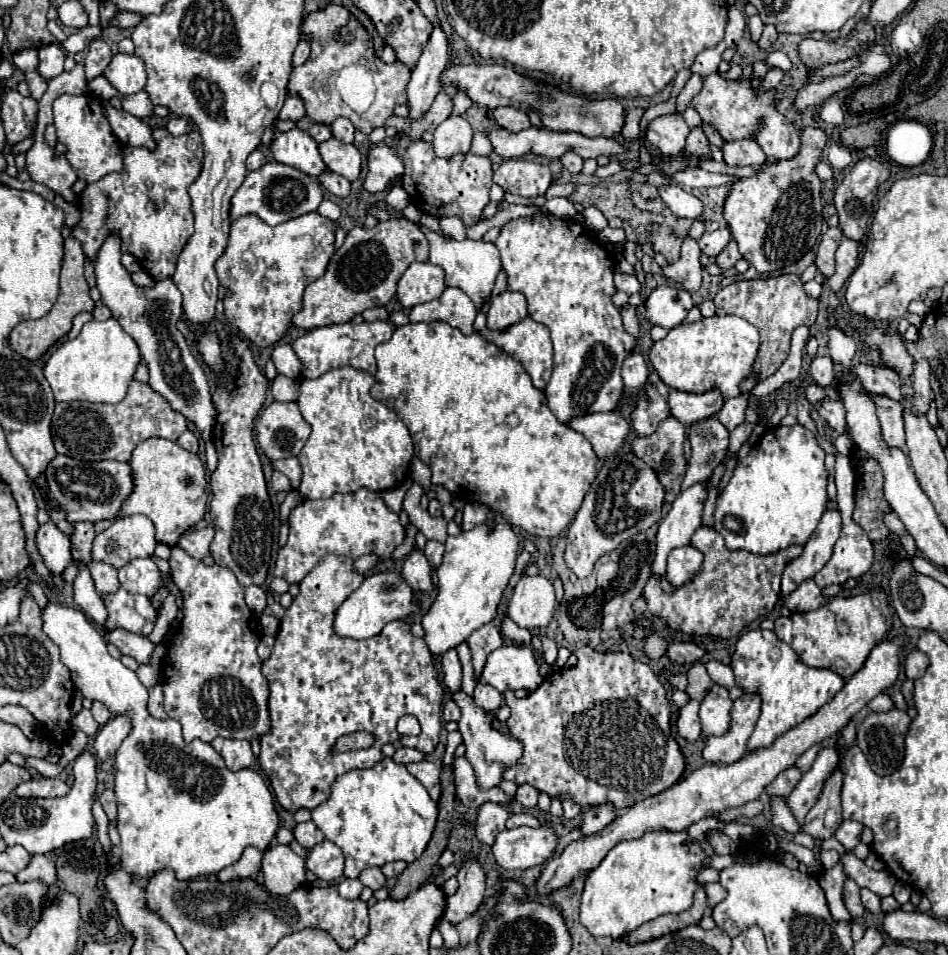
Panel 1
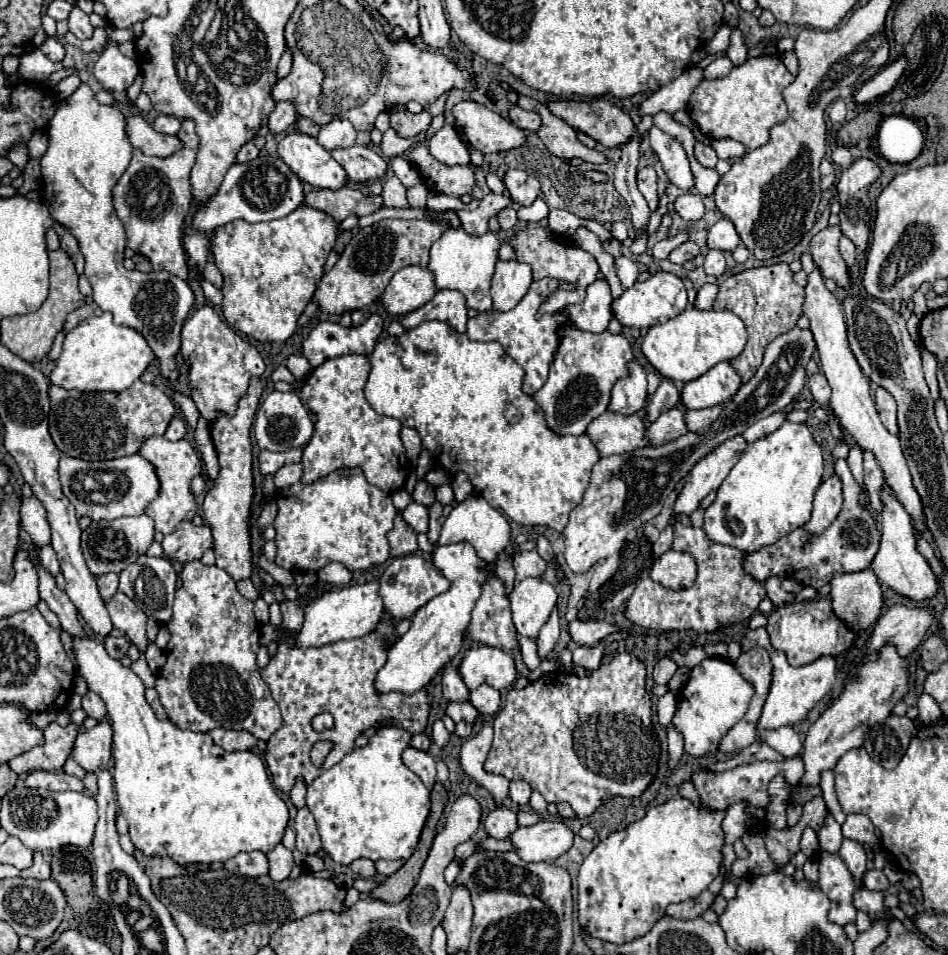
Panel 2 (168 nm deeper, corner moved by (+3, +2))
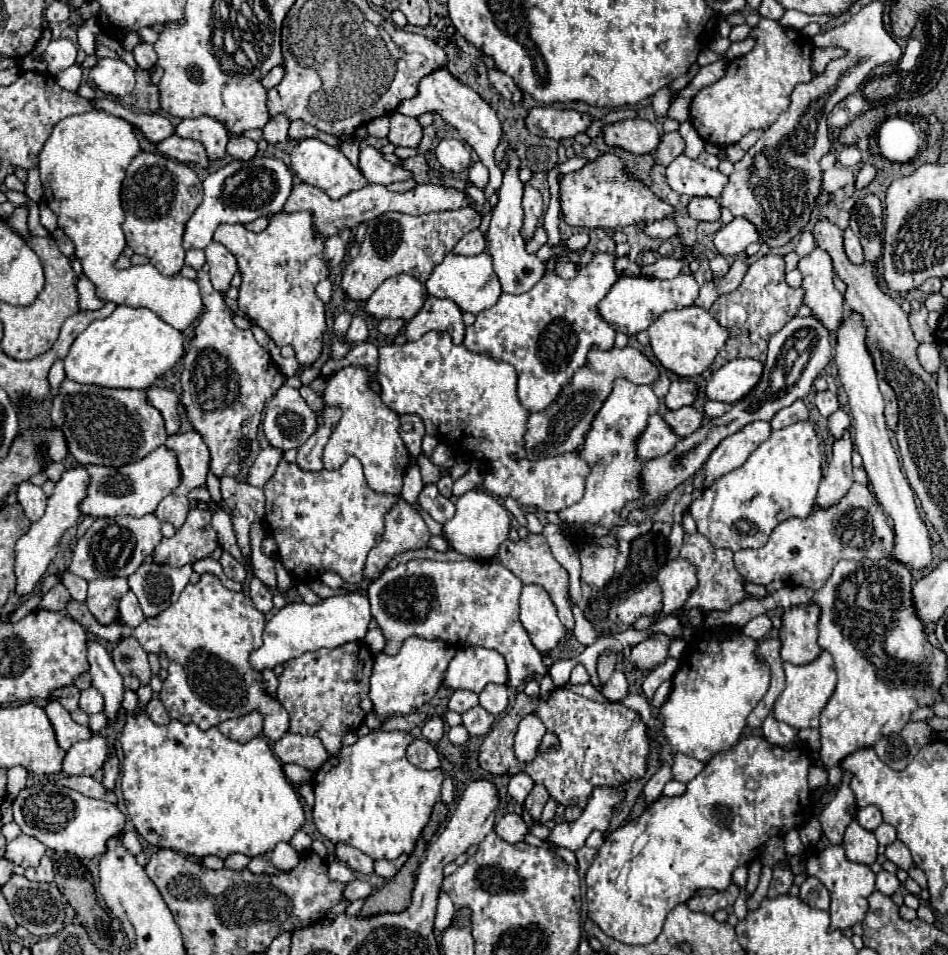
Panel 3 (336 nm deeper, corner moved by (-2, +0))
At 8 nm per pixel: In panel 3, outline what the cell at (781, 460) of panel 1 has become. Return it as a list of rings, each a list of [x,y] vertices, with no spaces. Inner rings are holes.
[[[808,420],[796,422],[782,430],[774,430],[748,460],[714,480],[704,488],[702,496],[690,504],[698,532],[704,534],[714,548],[760,548],[768,542],[772,530],[786,518],[806,518],[814,508],[816,490],[822,478],[822,458],[816,432]]]

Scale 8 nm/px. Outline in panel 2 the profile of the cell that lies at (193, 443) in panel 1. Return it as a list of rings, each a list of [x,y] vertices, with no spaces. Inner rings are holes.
[[[173,418],[173,422],[169,424],[169,428],[165,432],[165,438],[167,440],[183,440],[185,432],[187,432],[187,424],[181,418]]]

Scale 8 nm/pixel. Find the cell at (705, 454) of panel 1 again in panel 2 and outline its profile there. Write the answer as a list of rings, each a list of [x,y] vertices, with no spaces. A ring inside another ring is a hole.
[[[721,406],[703,408],[703,410],[685,410],[685,424],[689,432],[705,434],[709,432],[709,424],[713,424],[713,420],[717,420],[719,414],[721,414]]]

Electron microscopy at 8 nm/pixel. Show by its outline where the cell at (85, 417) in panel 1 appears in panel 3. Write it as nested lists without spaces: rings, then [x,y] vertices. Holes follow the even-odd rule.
[[[66,378],[60,386],[60,394],[54,398],[54,406],[50,414],[52,414],[52,424],[64,432],[68,450],[80,464],[100,464],[100,466],[116,466],[116,468],[126,466],[142,460],[152,450],[162,446],[168,438],[162,414],[148,404],[144,390],[114,390],[114,388],[78,384]]]

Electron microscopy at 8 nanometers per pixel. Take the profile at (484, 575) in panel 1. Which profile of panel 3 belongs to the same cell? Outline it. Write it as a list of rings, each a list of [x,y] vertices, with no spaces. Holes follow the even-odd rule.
[[[416,636],[408,638],[396,656],[378,654],[374,658],[372,676],[370,676],[370,694],[368,694],[378,720],[386,722],[388,718],[394,716],[406,716],[414,710],[420,710],[428,700],[432,700],[452,656],[454,648],[450,648],[448,644],[440,640],[430,642]]]

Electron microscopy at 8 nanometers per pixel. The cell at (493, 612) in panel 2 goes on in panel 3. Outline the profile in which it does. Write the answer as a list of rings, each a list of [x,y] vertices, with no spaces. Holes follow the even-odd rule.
[[[410,560],[388,568],[380,578],[368,586],[370,612],[382,630],[386,644],[384,654],[394,656],[402,642],[410,636],[426,640],[442,640],[452,648],[482,646],[500,652],[506,658],[508,682],[506,686],[518,688],[534,674],[548,674],[540,652],[530,642],[520,618],[518,598],[522,582],[502,564],[462,560],[462,562],[436,562],[436,560]],[[412,590],[420,600],[420,612],[406,604],[398,594]]]

